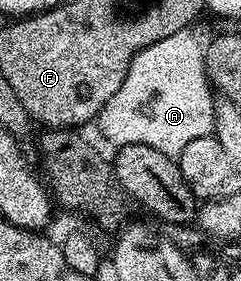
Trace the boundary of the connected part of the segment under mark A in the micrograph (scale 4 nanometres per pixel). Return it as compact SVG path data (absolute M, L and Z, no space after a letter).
M192 28L175 31L175 35L167 35L167 39L159 39L159 43L151 43L151 47L143 47L143 51L139 51L139 55L131 59L127 79L123 79L119 91L115 91L111 99L107 99L99 118L101 133L113 144L113 147L143 143L175 159L183 151L183 147L191 143L191 139L203 139L214 132L217 124L217 106L214 90L205 73L206 46L193 32Z

